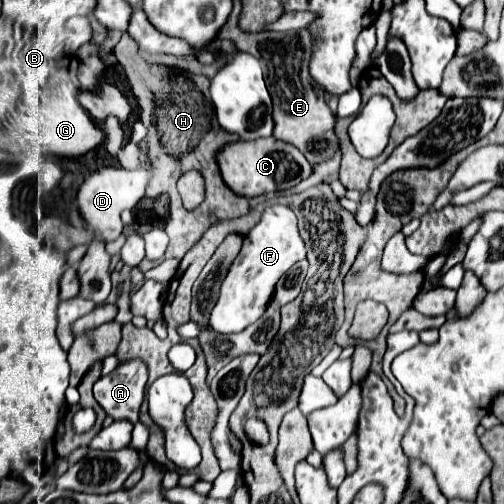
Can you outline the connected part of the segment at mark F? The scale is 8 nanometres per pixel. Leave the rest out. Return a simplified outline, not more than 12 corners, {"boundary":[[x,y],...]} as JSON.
{"boundary":[[266,208],[210,314],[232,334],[264,314],[306,248],[296,214]]}

